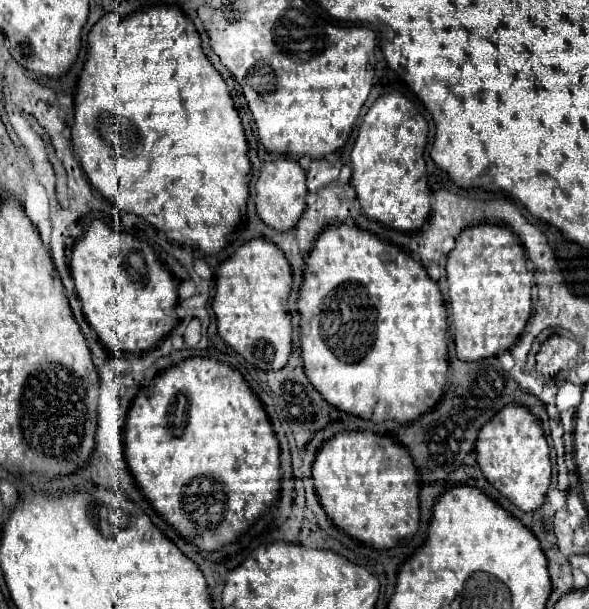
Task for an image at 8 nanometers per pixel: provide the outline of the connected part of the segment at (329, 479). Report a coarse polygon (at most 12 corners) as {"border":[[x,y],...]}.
{"border":[[373,431],[317,451],[319,503],[351,537],[393,547],[419,527],[409,451]]}

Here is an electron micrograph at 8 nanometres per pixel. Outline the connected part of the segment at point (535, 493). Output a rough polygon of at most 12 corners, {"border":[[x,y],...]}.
{"border":[[503,407],[475,443],[487,481],[521,511],[551,483],[539,419]]}

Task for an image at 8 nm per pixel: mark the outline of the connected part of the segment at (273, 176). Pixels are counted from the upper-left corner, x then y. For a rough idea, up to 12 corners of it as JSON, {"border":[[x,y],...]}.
{"border":[[291,159],[261,167],[257,215],[293,229],[305,209],[305,171]]}

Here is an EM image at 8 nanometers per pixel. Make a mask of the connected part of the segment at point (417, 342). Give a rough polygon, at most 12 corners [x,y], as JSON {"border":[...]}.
{"border":[[333,223],[305,259],[305,375],[411,423],[447,383],[437,283]]}

